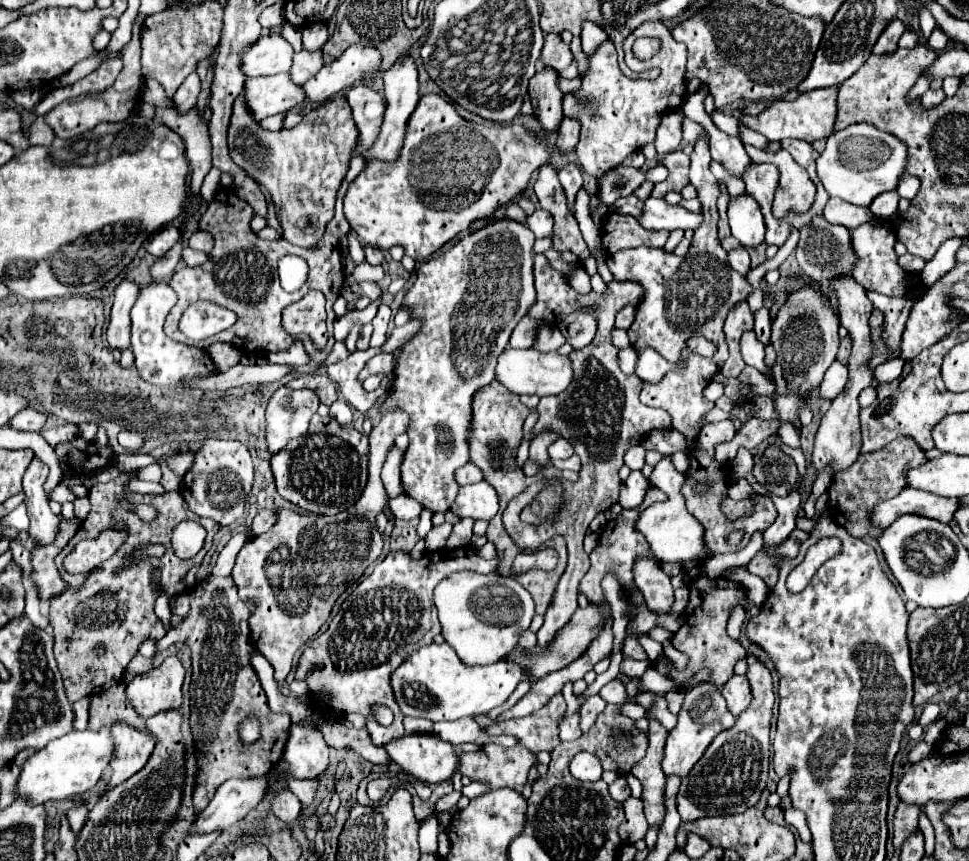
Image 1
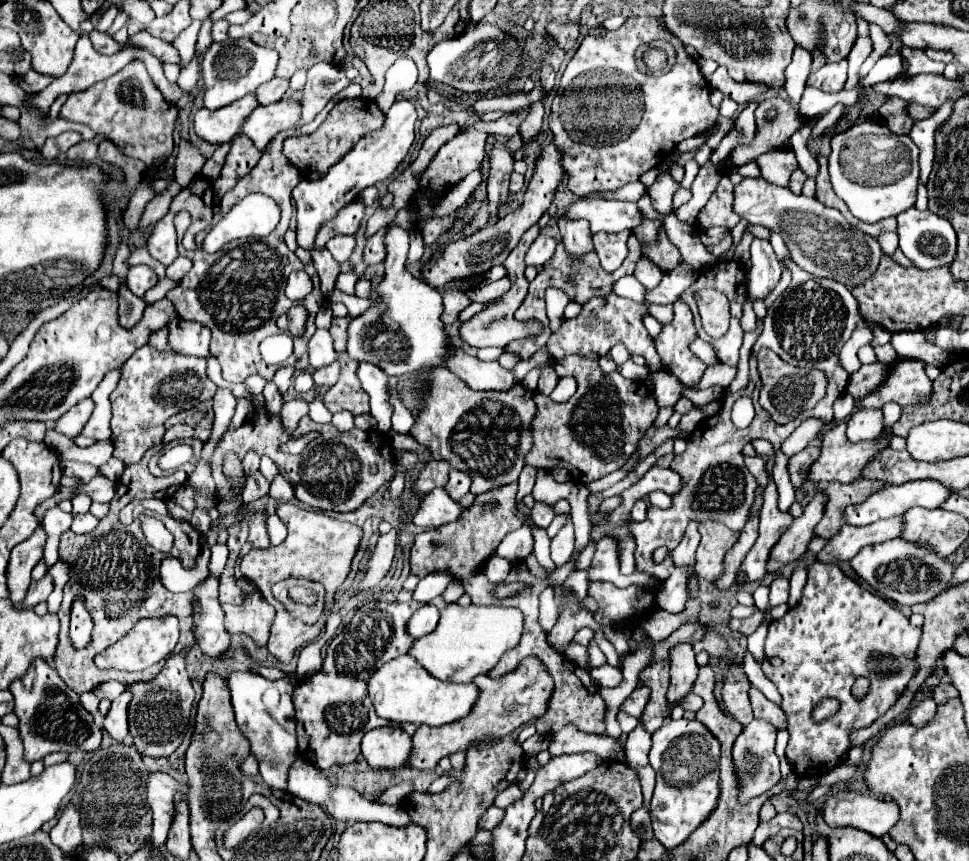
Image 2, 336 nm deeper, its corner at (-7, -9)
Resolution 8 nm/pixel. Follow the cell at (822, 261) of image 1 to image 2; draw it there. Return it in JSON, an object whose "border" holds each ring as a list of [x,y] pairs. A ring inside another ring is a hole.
{"border":[[[762,176],[744,178],[734,186],[734,212],[750,224],[776,230],[784,238],[792,262],[812,276],[836,280],[852,290],[856,284],[864,284],[864,280],[876,274],[882,256],[878,240],[852,228],[838,210],[820,204],[816,198],[794,194],[790,188],[766,182]]]}

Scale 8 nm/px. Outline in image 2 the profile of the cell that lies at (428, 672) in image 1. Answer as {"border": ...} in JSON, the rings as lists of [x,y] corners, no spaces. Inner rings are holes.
{"border":[[[398,656],[378,668],[368,682],[370,700],[376,708],[376,714],[394,720],[394,722],[414,722],[414,724],[428,724],[428,726],[444,726],[468,716],[480,696],[480,688],[474,682],[468,684],[452,684],[436,680],[428,670],[422,668],[418,660],[412,656]]]}

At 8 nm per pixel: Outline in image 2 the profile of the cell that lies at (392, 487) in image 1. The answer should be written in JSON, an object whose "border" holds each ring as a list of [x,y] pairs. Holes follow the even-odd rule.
{"border":[[[338,412],[338,414],[334,414],[334,418],[332,418],[332,424],[338,428],[338,430],[350,430],[352,426],[354,426],[354,416],[350,414],[350,412]]]}

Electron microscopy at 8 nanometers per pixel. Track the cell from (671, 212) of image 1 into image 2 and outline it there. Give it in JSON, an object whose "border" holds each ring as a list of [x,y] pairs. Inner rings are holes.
{"border":[[[582,198],[576,204],[572,204],[566,212],[568,218],[584,218],[590,222],[590,230],[596,234],[600,230],[604,232],[622,232],[622,230],[634,230],[642,224],[642,212],[634,202],[622,202],[622,200],[590,200],[590,198]]]}

